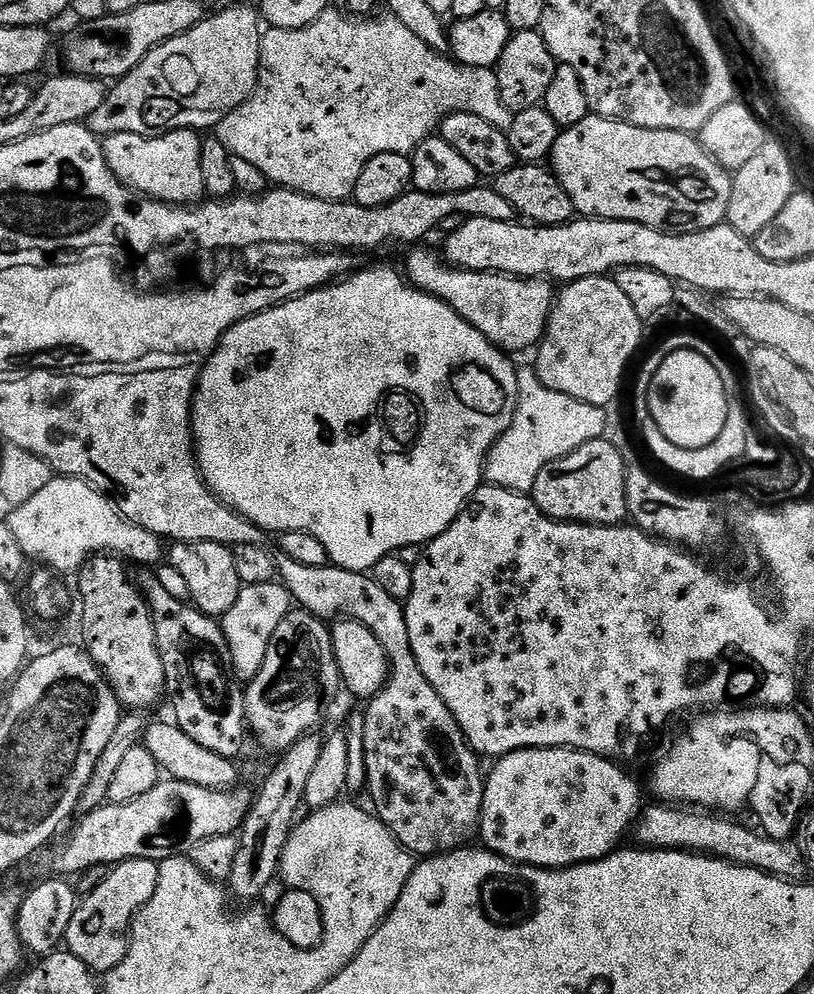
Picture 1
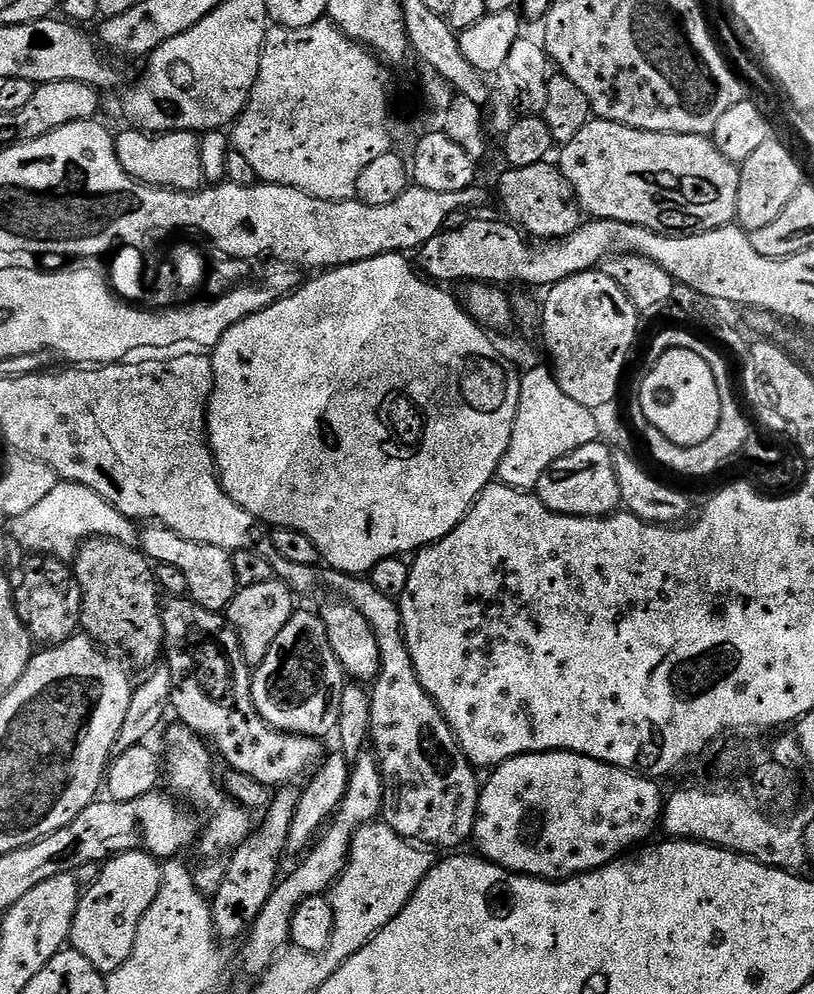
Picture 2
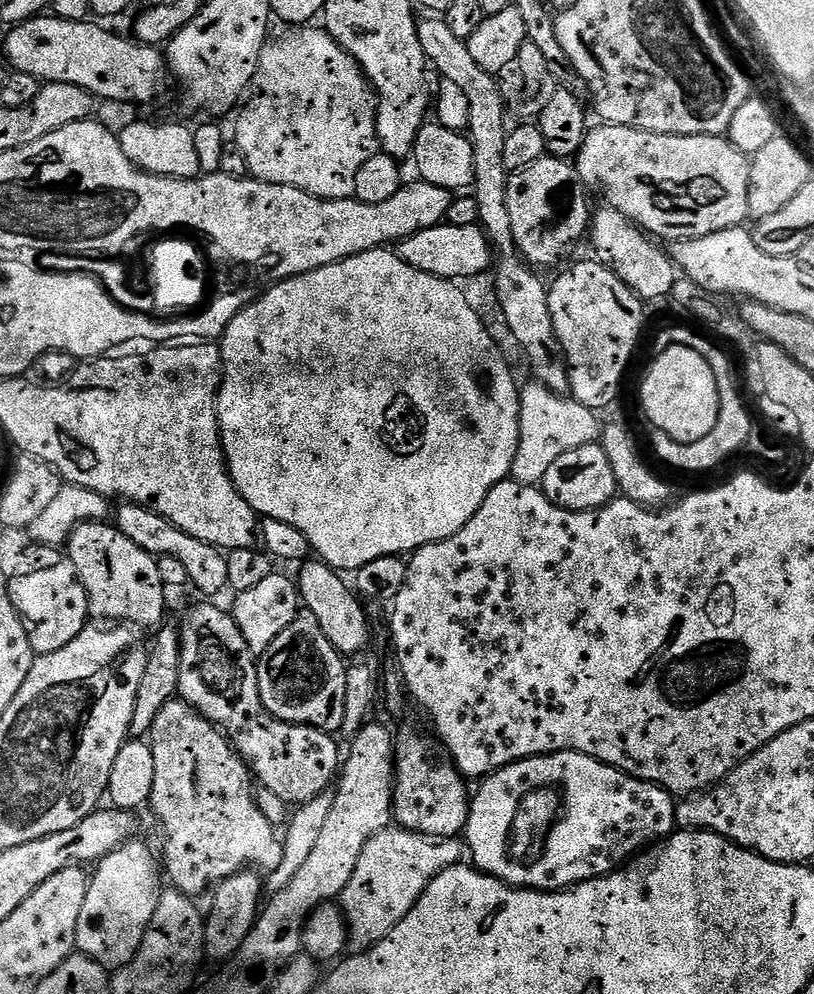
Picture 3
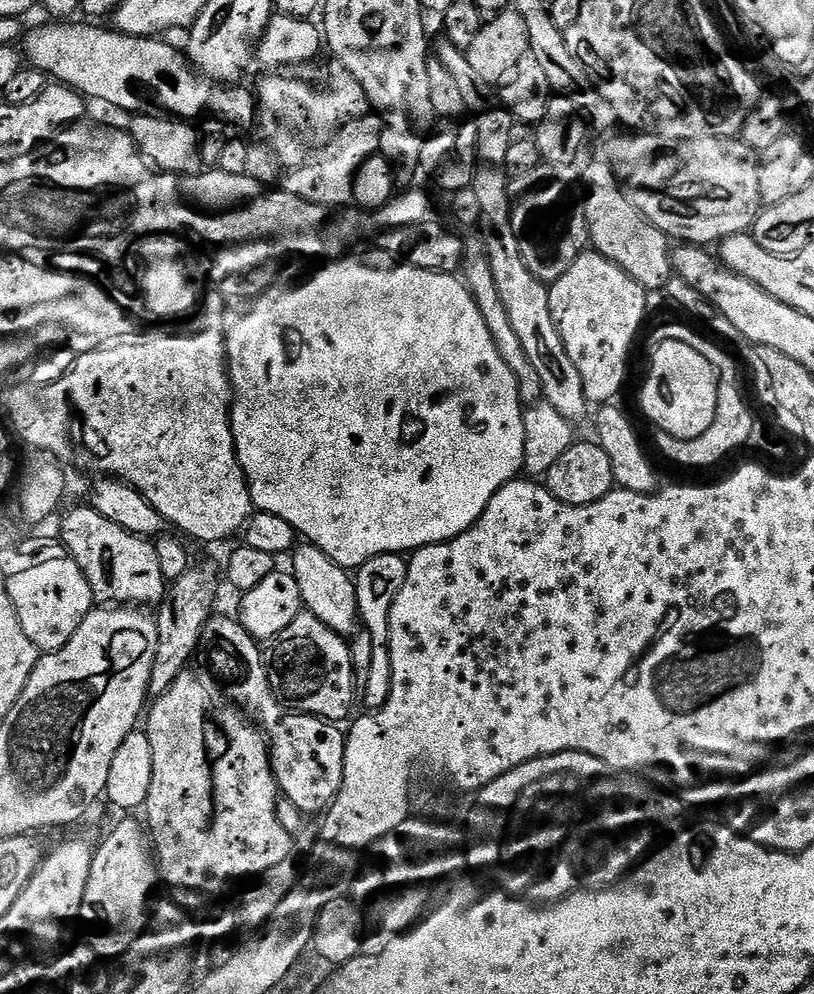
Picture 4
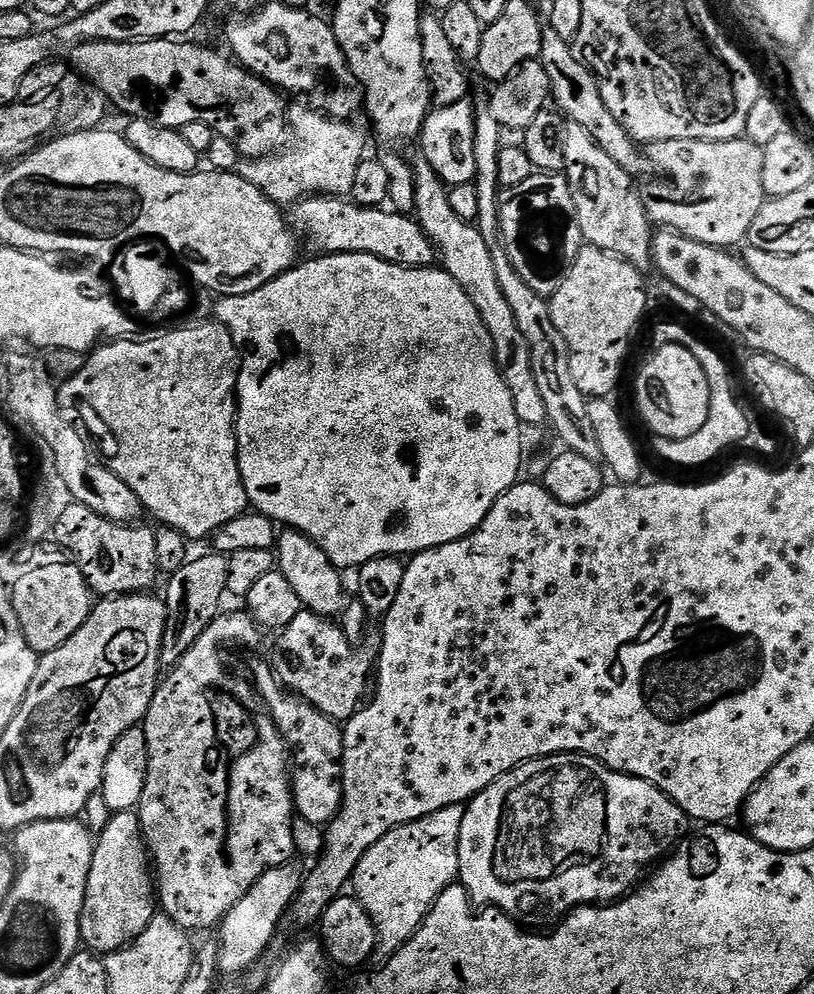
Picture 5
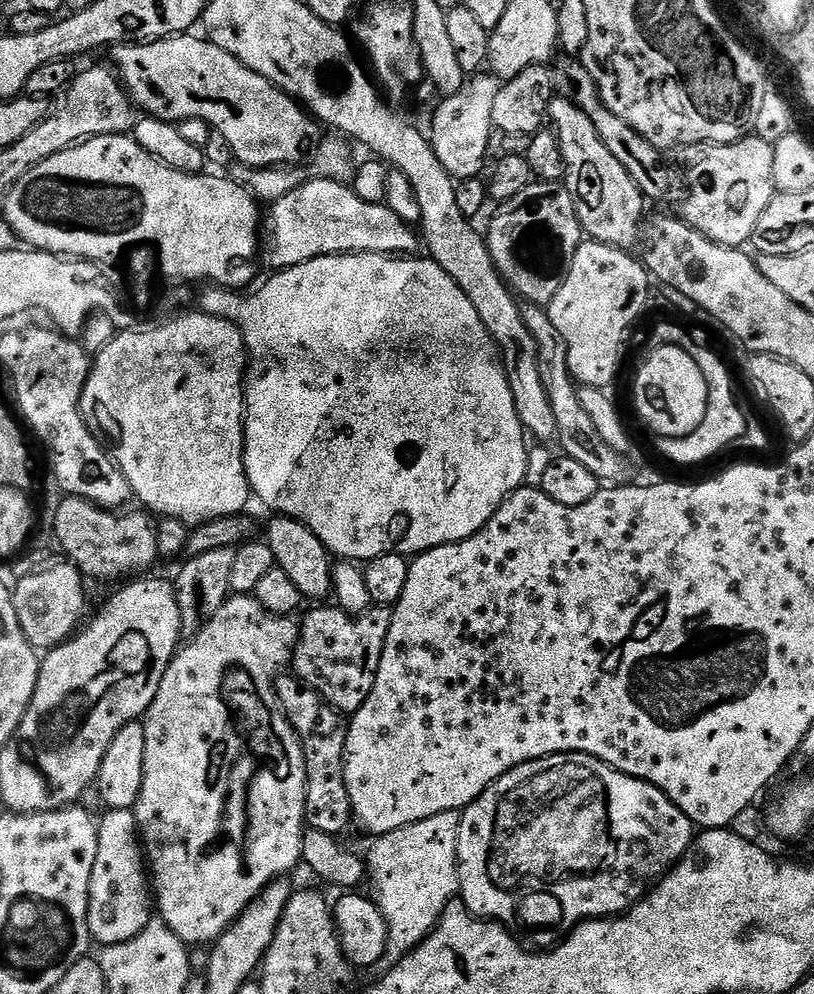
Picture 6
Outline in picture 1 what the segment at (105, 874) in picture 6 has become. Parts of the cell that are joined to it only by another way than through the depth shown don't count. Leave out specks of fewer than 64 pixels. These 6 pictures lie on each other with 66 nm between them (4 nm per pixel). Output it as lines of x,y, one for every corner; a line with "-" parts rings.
124,860
77,905
64,935
65,947
93,973
111,973
128,952
131,924
136,913
154,896
158,886
159,863
155,860

